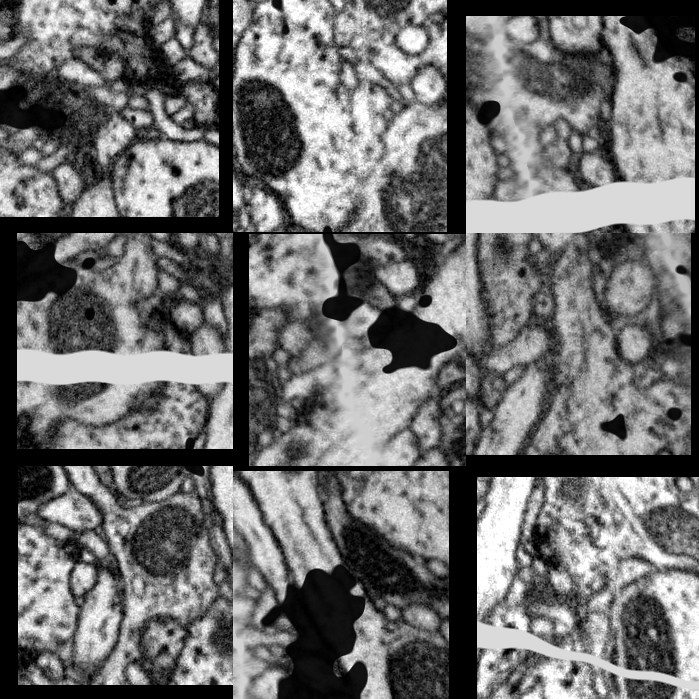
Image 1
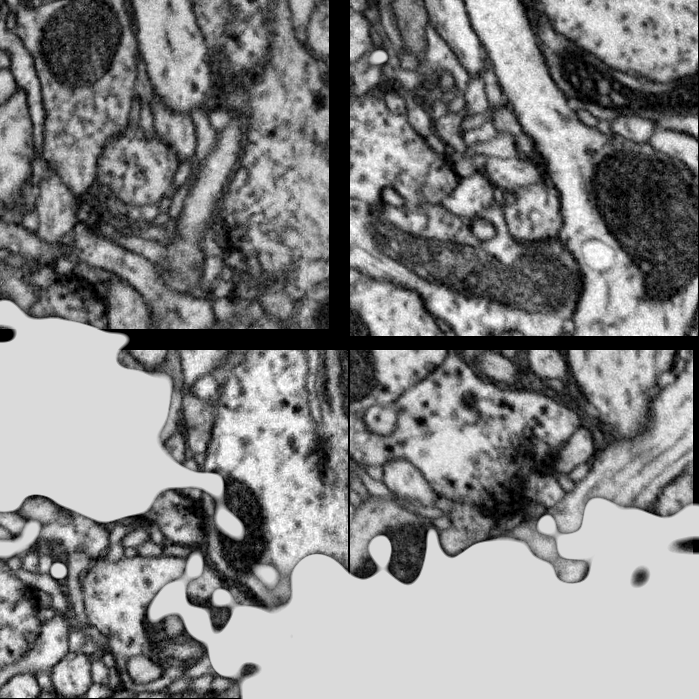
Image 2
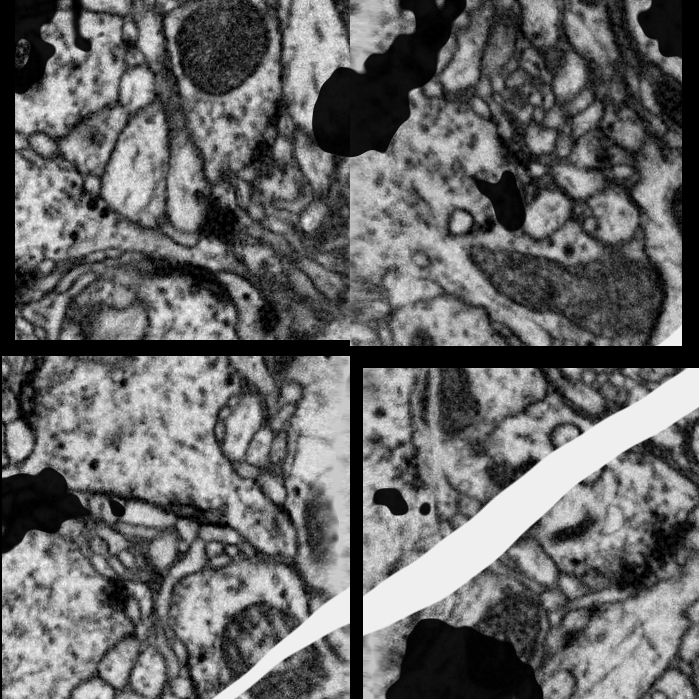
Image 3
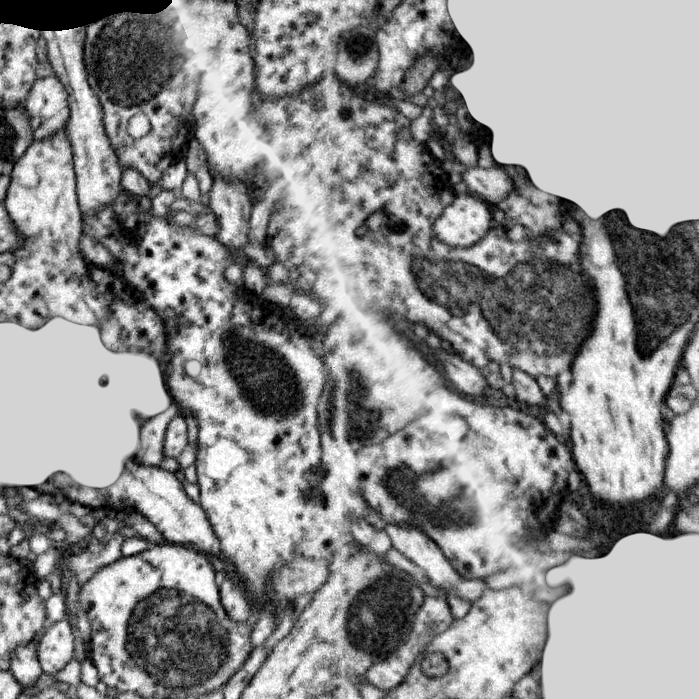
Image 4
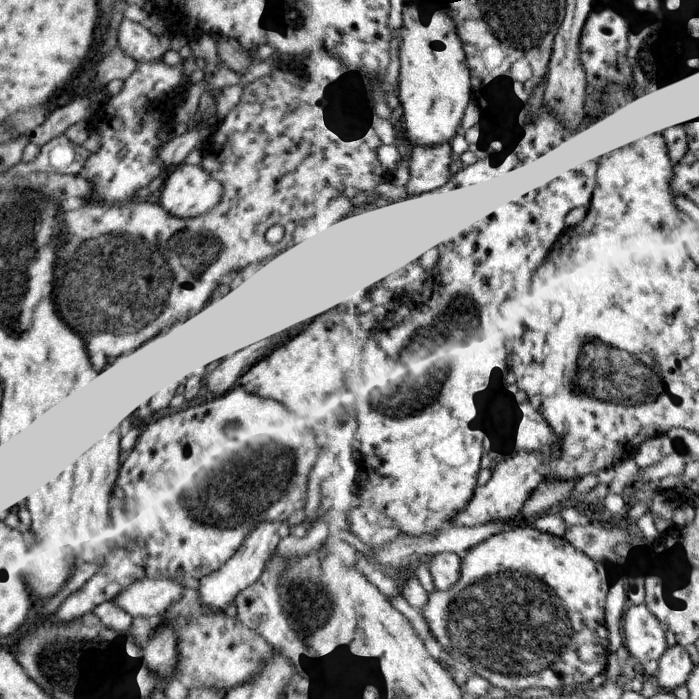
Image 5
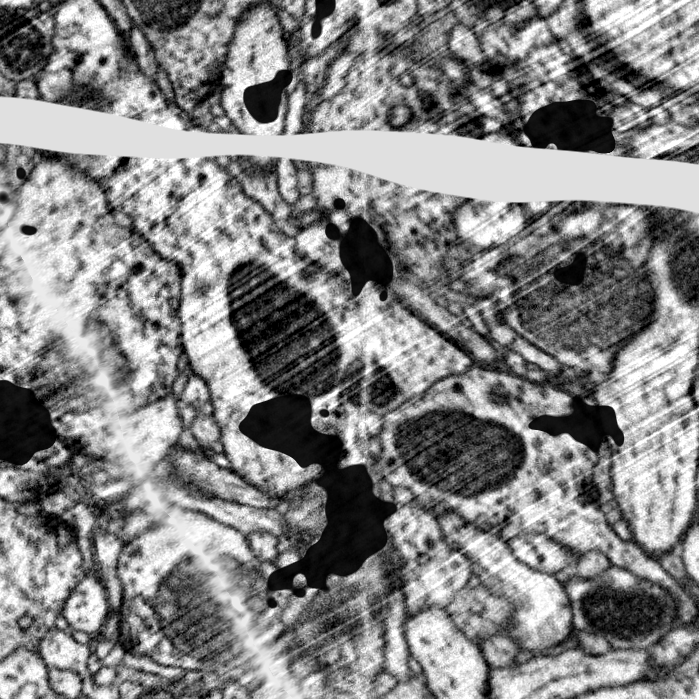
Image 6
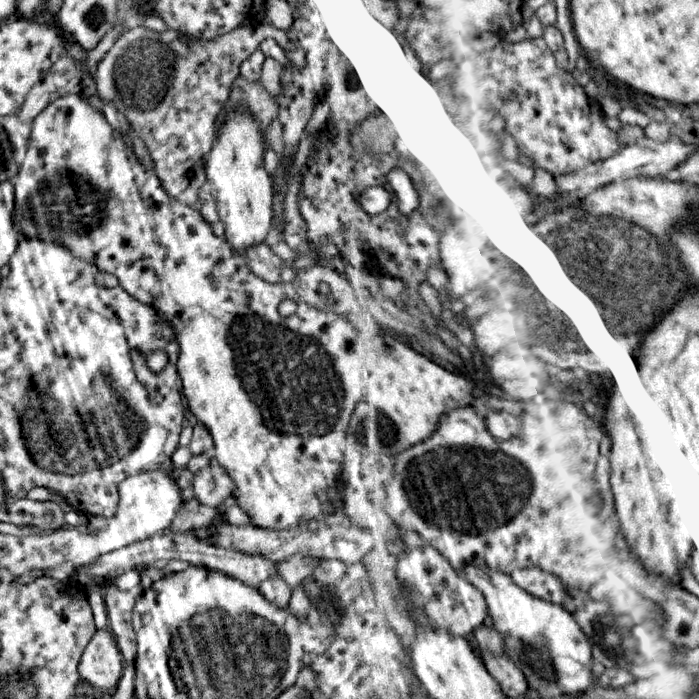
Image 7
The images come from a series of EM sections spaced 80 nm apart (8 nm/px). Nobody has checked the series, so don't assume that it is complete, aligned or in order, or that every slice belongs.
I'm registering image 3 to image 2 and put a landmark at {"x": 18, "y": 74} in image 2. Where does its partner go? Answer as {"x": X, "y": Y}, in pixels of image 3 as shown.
{"x": 158, "y": 71}

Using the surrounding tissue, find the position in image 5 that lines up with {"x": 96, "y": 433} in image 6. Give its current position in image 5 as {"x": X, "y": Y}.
{"x": 610, "y": 434}

